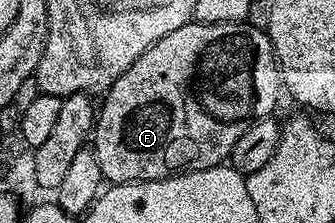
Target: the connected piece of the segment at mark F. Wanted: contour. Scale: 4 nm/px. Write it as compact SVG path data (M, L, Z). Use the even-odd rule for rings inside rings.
M191 20L184 23L180 28L176 28L176 32L168 32L168 36L156 40L156 44L145 50L132 64L132 68L128 68L110 85L109 90L105 91L92 131L92 149L96 160L100 160L103 179L110 184L155 182L161 178L171 178L174 174L184 174L188 170L203 170L223 165L229 159L236 140L240 140L240 136L248 132L250 125L258 118L269 118L275 113L274 105L278 102L278 90L280 94L280 67L278 59L274 56L274 45L270 42L269 33L263 27L252 26L247 21L204 24Z

